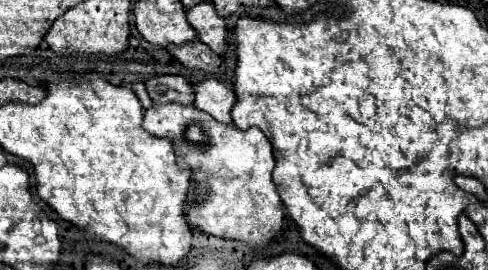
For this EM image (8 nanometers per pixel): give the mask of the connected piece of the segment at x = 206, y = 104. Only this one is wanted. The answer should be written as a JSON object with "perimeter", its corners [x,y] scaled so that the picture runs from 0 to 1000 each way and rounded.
{"perimeter":[[[418,296],[398,319],[402,370],[398,393],[406,407],[426,415],[439,444],[455,459],[475,459],[471,407],[484,385],[484,348],[471,311],[447,304],[447,296]]]}

